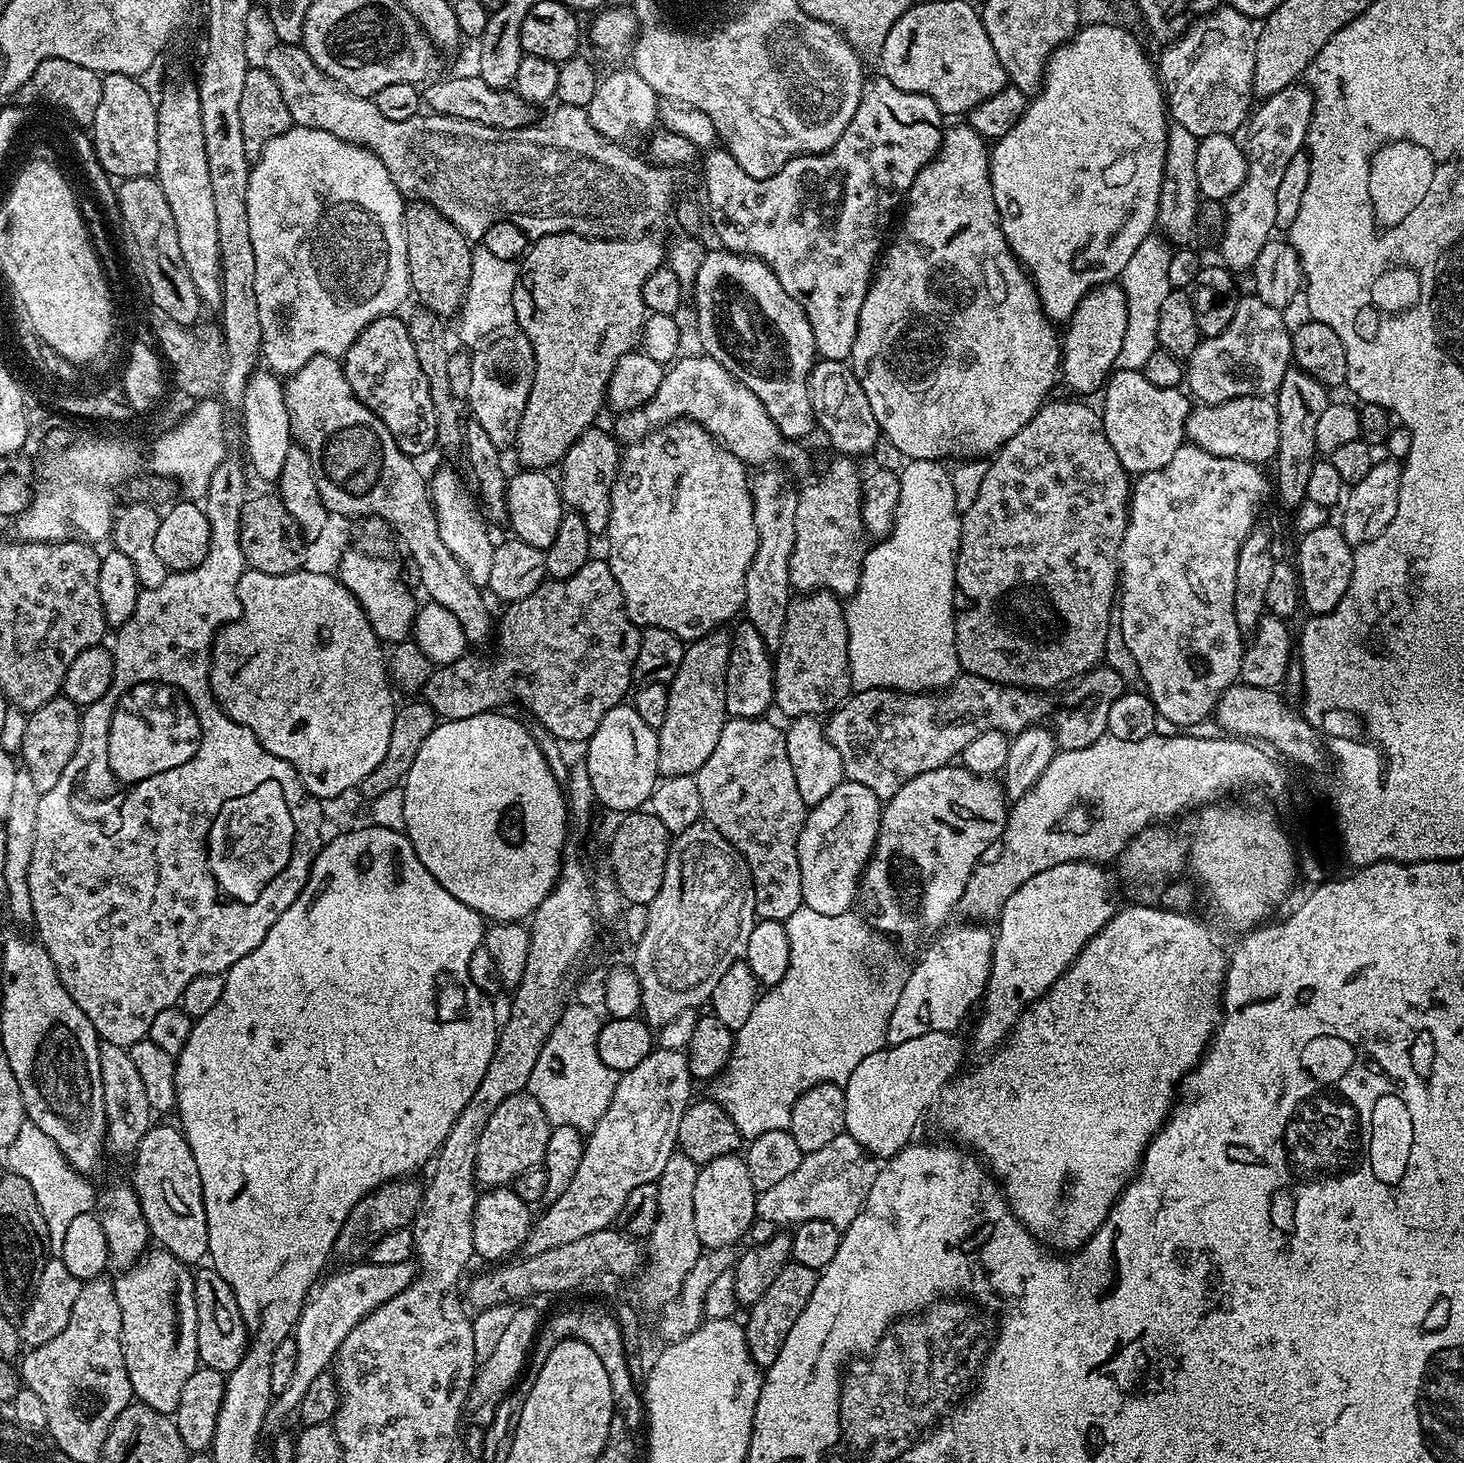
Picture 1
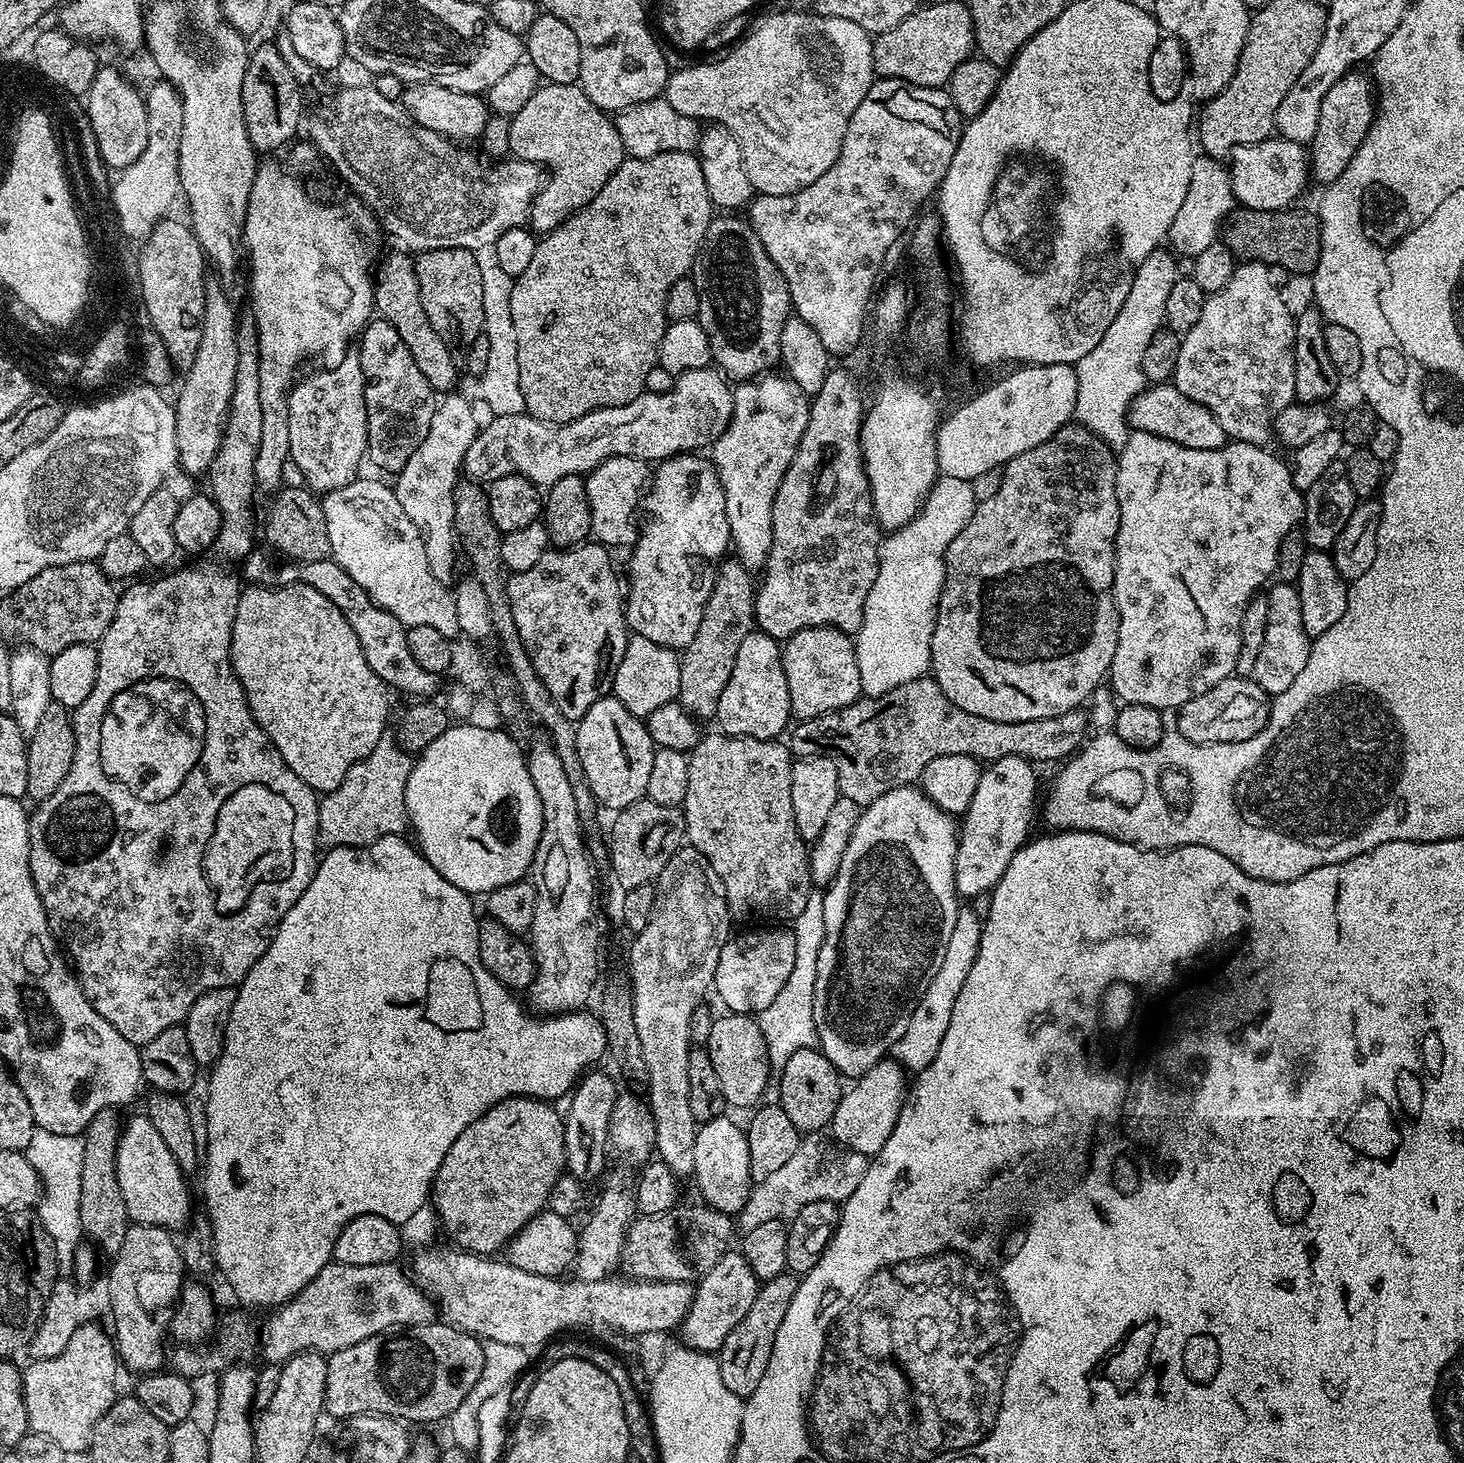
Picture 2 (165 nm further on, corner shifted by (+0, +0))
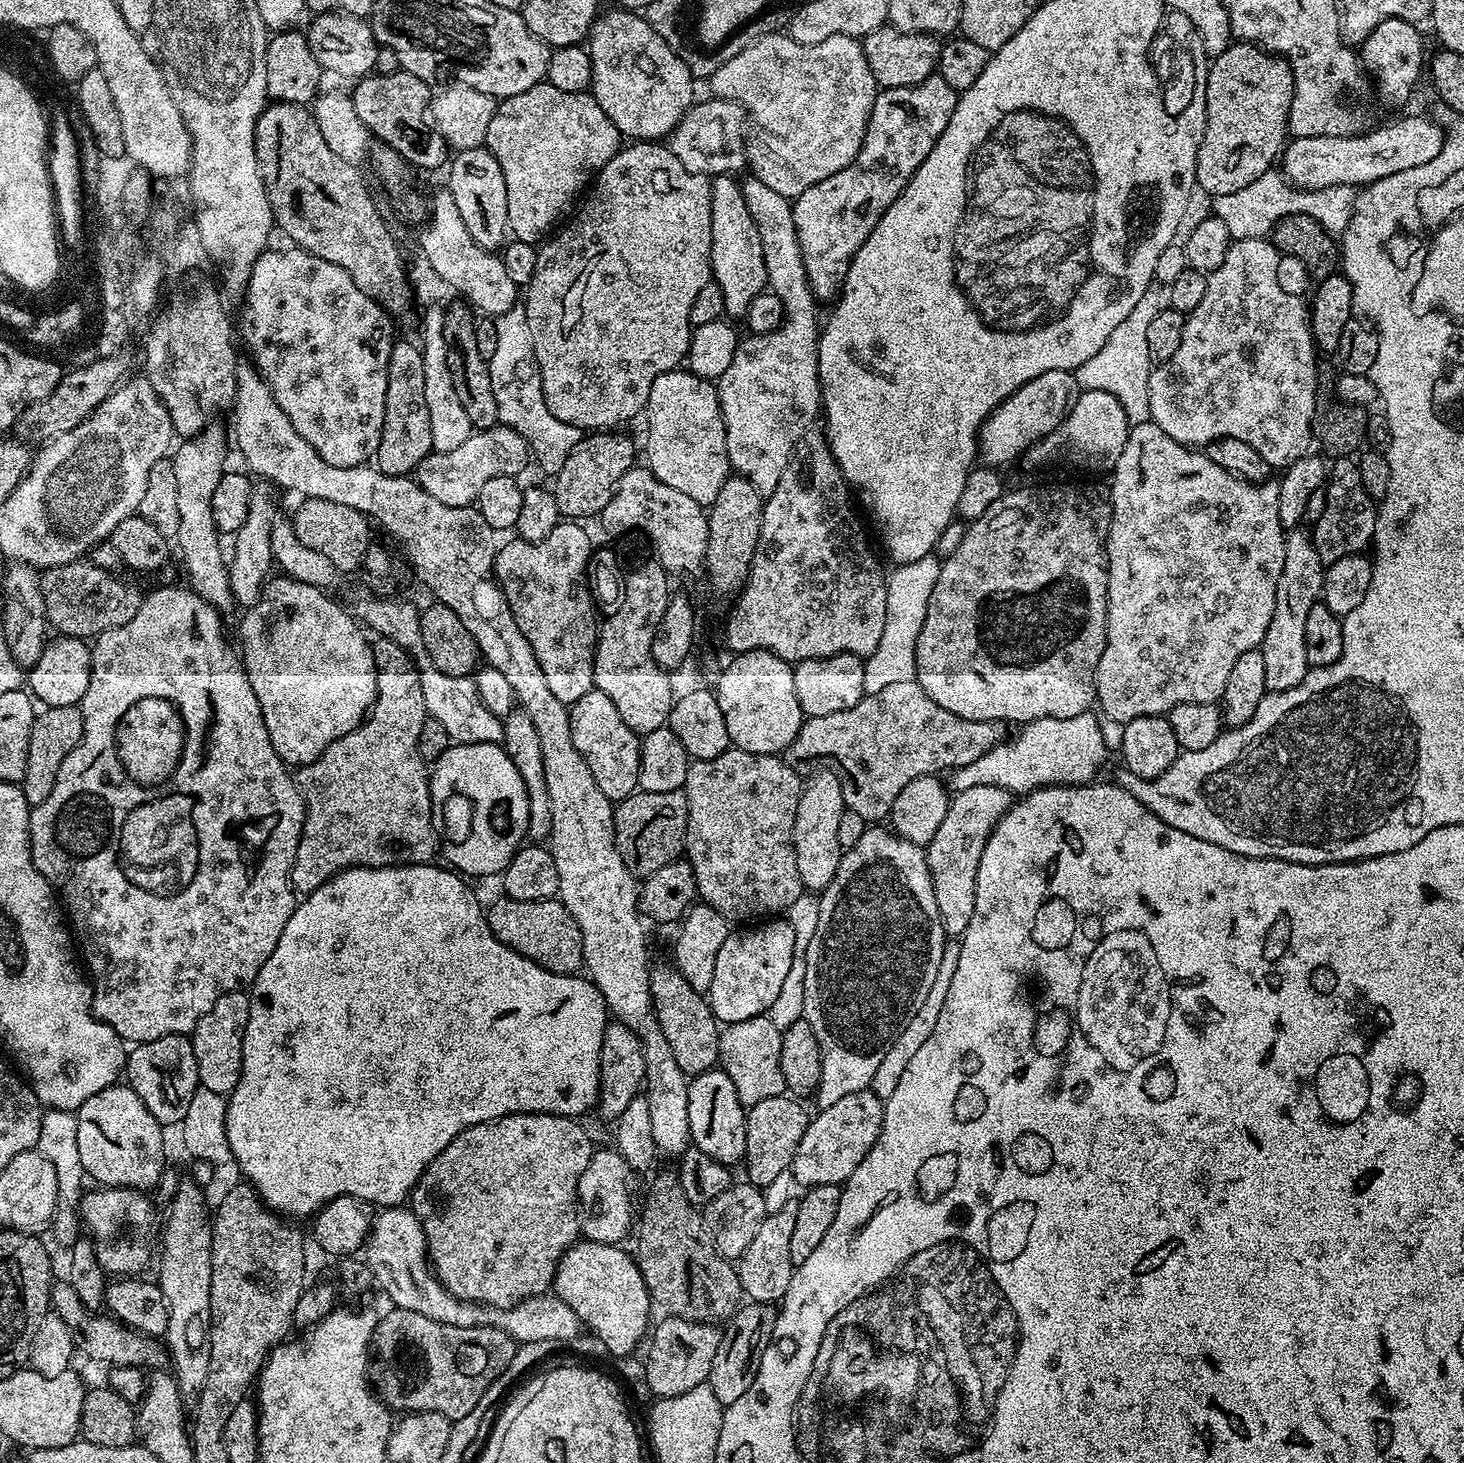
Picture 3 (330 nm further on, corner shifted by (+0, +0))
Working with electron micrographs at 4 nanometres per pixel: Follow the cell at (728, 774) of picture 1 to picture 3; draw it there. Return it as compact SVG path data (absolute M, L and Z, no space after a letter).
M730 746L722 754L718 754L718 758L692 760L689 763L686 782L682 789L685 798L688 800L688 825L686 826L686 838L684 839L684 852L696 875L696 891L699 899L710 905L714 910L721 912L722 915L727 916L729 921L744 920L740 922L748 922L751 921L748 920L751 916L776 918L787 913L788 908L794 906L794 902L798 902L798 898L802 894L802 885L798 874L798 862L794 854L792 835L794 834L794 814L798 814L798 798L800 797L801 787L801 773L794 771L784 759L776 754L754 754Z

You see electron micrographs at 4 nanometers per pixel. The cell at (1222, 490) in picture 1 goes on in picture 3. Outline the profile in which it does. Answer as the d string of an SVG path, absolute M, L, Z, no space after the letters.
M1151 422L1133 424L1129 427L1126 446L1122 446L1122 454L1118 458L1115 468L1111 469L1110 476L1112 476L1112 492L1110 491L1112 521L1110 522L1110 530L1108 531L1108 625L1106 626L1106 650L1102 650L1102 658L1096 667L1096 704L1110 719L1117 720L1117 725L1120 726L1127 724L1135 716L1167 714L1171 708L1178 706L1182 702L1216 704L1224 695L1226 677L1230 674L1234 662L1238 662L1238 658L1242 658L1242 654L1246 654L1246 650L1254 650L1264 643L1264 635L1270 626L1270 618L1274 618L1274 602L1276 601L1276 591L1278 590L1278 574L1282 574L1282 562L1286 558L1286 546L1284 545L1286 529L1278 514L1280 485L1276 482L1251 484L1249 480L1241 480L1239 476L1231 476L1226 470L1222 470L1222 466L1210 462L1210 458L1203 451L1193 450L1191 447L1174 442L1174 438L1170 438L1168 432Z

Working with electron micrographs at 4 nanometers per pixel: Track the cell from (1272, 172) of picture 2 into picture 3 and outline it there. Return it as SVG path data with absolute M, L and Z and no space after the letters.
M1404 116L1385 128L1379 126L1359 136L1311 136L1302 138L1297 136L1289 139L1282 149L1282 175L1288 183L1295 188L1306 188L1308 191L1322 190L1339 184L1351 184L1353 186L1367 186L1386 178L1390 174L1402 174L1402 170L1414 170L1414 166L1426 166L1438 154L1444 145L1446 132L1439 128L1432 120L1424 116Z

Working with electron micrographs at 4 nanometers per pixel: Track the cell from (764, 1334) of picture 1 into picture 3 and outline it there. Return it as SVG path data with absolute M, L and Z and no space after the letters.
M741 1303L730 1320L732 1333L727 1333L718 1346L718 1354L714 1358L714 1366L710 1370L706 1383L714 1390L714 1398L722 1405L729 1406L738 1402L746 1390L750 1390L750 1382L758 1374L758 1366L762 1364L762 1354L772 1341L776 1325L776 1304Z

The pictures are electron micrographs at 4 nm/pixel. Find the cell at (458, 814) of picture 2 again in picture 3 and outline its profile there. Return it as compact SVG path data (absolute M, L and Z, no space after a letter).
M478 742L477 744L457 744L453 743L446 750L446 754L442 754L431 765L430 768L430 794L432 795L432 819L436 822L436 834L438 837L438 848L444 856L453 864L457 873L468 876L492 876L503 873L508 863L514 858L514 854L519 852L525 843L528 834L528 799L526 798L526 786L522 782L522 774L518 774L518 766L514 766L514 762L510 762L510 758L506 754L506 750L500 744L487 744L486 742Z

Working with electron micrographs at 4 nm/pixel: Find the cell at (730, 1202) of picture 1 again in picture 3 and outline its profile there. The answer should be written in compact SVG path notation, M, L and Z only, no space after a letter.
M722 1070L703 1072L691 1077L688 1085L690 1134L692 1144L722 1164L736 1166L746 1150L746 1109L734 1090L734 1082Z

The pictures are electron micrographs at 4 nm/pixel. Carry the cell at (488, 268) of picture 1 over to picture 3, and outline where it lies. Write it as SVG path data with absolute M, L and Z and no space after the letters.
M517 306L506 310L506 314L495 317L496 337L498 346L488 361L490 370L490 382L494 385L494 402L498 402L498 421L503 427L514 429L525 442L527 442L534 460L541 464L548 471L548 474L555 474L566 462L567 456L579 440L581 440L581 429L570 426L566 422L558 422L554 414L550 414L550 406L546 406L542 394L542 378L540 369L534 358L534 346L530 338L530 326L524 313L523 307Z

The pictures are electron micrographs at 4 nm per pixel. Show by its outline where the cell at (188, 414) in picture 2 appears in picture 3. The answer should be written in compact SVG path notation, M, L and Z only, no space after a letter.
M213 422L203 428L196 436L187 437L180 449L171 453L170 459L174 466L174 478L178 482L178 530L174 537L174 552L180 555L180 564L188 575L187 587L197 592L203 600L210 602L217 612L227 614L234 608L232 587L228 581L228 564L226 552L220 549L222 534L216 529L212 518L212 499L218 482L226 471L224 459L228 456L230 440Z

